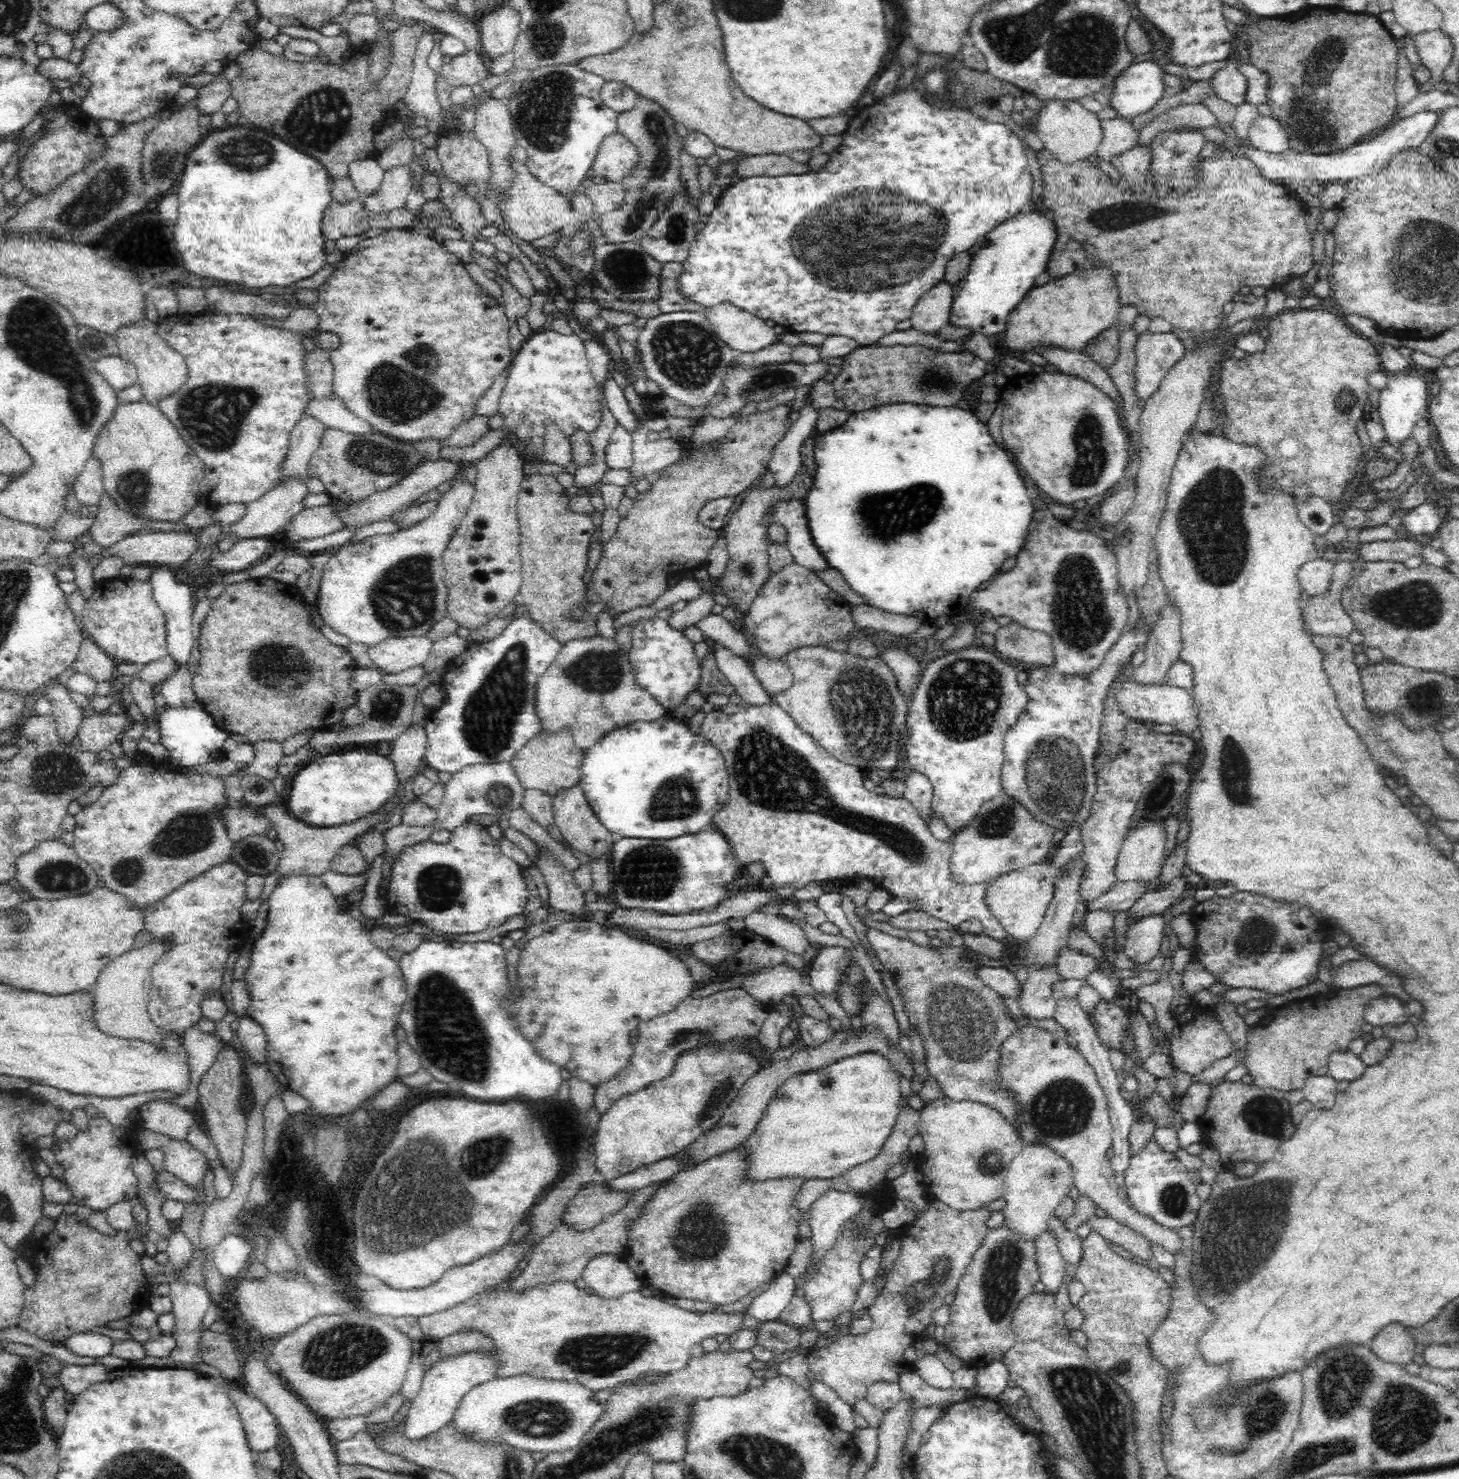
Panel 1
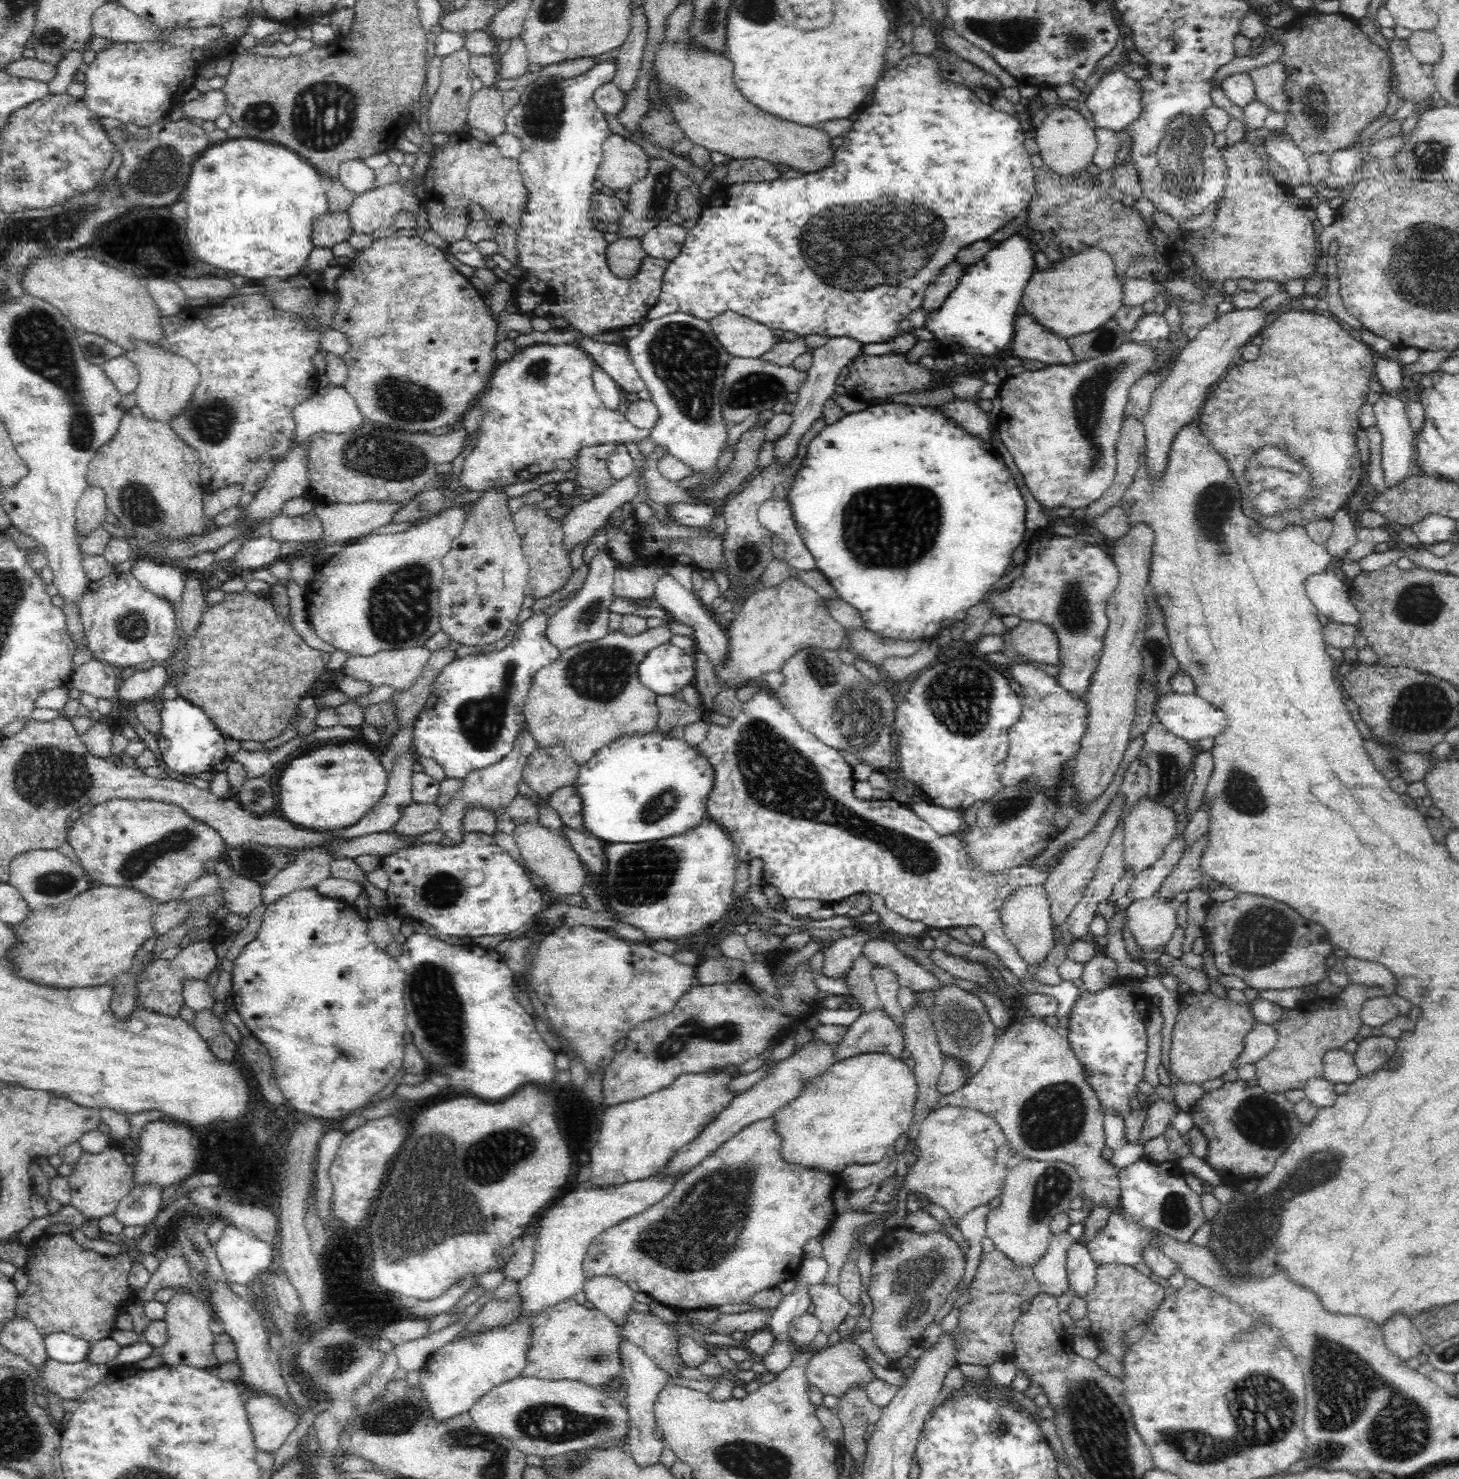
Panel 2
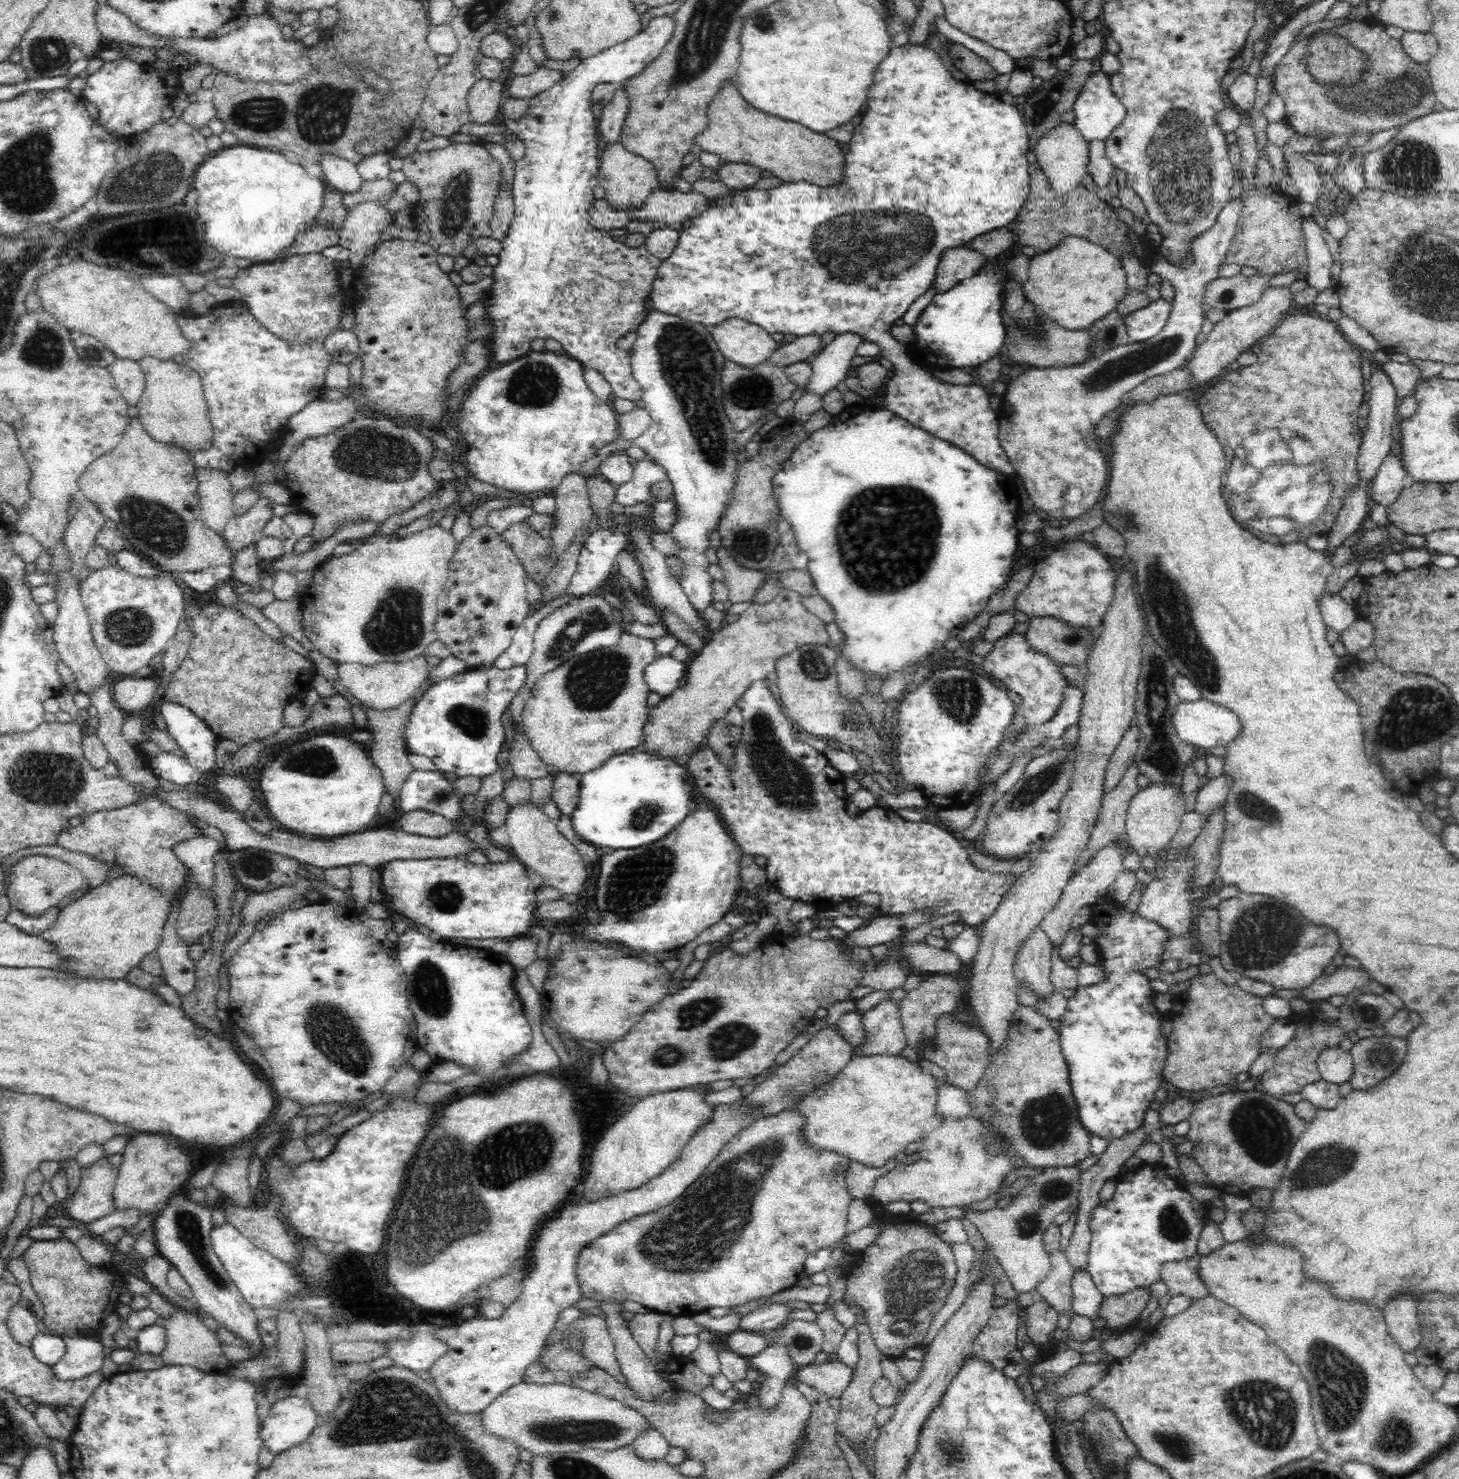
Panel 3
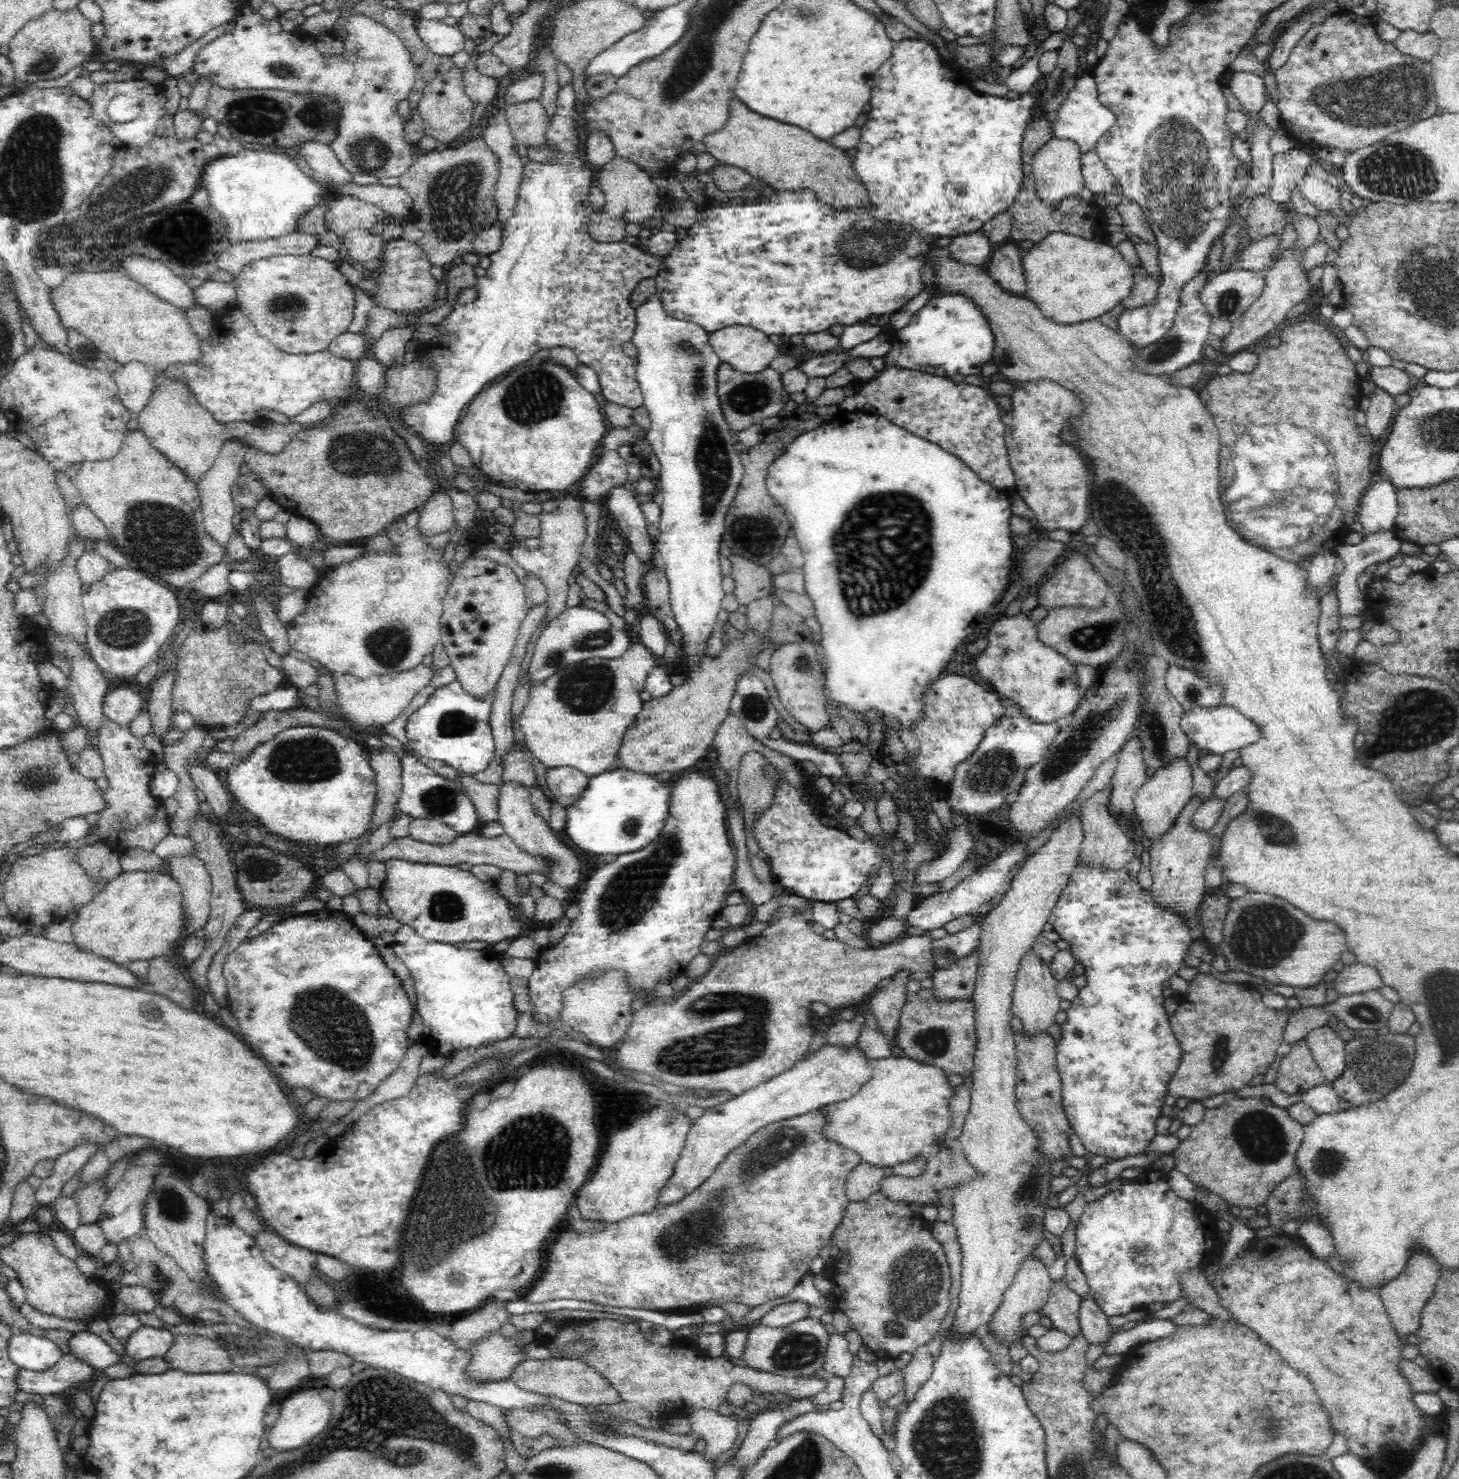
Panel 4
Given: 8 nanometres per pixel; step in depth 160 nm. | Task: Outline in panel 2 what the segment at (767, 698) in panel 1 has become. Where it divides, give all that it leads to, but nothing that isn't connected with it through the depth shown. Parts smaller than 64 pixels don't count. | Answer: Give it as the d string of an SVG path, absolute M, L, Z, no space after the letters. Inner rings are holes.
M666 573L656 580L653 592L656 602L666 612L670 620L678 621L692 629L694 644L699 646L714 665L720 664L728 654L728 637L722 628L712 619L712 614L700 604L698 597L692 590L686 590L672 575Z

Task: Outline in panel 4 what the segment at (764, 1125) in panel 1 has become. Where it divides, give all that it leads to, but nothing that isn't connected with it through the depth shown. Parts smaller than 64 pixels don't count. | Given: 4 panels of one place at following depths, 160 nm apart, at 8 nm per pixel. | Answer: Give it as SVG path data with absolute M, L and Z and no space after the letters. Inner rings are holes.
M908 1057L872 1059L869 1066L873 1074L856 1094L820 1108L827 1116L823 1136L830 1143L857 1152L864 1162L878 1167L914 1160L928 1144L942 1148L944 1143L938 1140L953 1123L949 1104L955 1089L949 1083L948 1074L941 1068Z

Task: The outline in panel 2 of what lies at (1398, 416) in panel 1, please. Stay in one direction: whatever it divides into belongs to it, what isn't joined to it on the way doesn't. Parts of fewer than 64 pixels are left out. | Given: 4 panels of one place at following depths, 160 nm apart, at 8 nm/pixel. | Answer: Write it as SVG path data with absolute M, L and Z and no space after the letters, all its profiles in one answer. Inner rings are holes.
M1403 390L1391 395L1381 395L1379 400L1373 404L1375 412L1376 423L1382 435L1382 442L1380 442L1380 467L1382 467L1382 475L1386 486L1391 489L1398 486L1406 477L1411 476L1410 464L1415 453L1414 440L1415 432L1408 423L1406 417L1407 407L1409 401L1406 397L1407 393Z

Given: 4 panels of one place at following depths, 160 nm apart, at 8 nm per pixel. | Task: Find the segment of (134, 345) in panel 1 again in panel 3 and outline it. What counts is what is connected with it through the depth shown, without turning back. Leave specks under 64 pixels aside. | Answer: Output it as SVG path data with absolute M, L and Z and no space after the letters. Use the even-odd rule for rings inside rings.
M142 358L139 366L145 375L145 389L137 402L139 421L156 442L180 446L192 455L208 450L213 438L213 426L209 422L209 408L203 395L200 376L188 366L163 362L156 358Z

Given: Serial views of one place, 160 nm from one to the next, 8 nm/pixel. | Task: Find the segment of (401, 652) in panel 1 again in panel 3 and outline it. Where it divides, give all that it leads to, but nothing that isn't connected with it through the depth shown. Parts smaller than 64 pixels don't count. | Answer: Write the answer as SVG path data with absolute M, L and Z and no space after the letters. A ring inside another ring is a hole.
M418 655L404 662L384 661L372 666L364 666L360 663L339 663L337 670L340 682L363 707L384 712L384 710L394 710L404 702L408 702L429 676L431 667L422 655Z

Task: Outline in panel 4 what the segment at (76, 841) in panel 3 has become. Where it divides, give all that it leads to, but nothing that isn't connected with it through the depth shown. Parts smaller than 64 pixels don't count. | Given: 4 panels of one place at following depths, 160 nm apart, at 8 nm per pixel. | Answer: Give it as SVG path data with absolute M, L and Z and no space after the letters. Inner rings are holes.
M104 719L98 734L98 752L102 757L103 772L108 788L103 792L104 809L96 814L96 822L88 827L84 840L94 839L94 844L108 846L111 850L123 852L130 846L152 851L162 841L168 829L169 815L162 803L150 795L149 784L157 764L154 753L144 747L140 738L132 735L128 726L119 726Z

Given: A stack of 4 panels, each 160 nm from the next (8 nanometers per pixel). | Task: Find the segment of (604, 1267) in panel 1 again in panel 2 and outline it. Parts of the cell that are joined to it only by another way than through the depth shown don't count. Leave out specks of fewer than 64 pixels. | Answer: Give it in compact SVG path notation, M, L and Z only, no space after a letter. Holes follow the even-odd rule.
M594 1275L585 1281L583 1292L593 1308L612 1319L619 1330L624 1330L625 1322L628 1322L627 1312L633 1303L632 1289L624 1281L606 1275Z

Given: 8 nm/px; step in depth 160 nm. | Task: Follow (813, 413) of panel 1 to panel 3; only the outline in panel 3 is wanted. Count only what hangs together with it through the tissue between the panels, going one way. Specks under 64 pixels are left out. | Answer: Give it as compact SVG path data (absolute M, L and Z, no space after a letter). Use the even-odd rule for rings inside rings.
M856 333L838 334L820 353L810 359L813 375L804 387L809 392L824 396L850 375L851 361L863 338Z

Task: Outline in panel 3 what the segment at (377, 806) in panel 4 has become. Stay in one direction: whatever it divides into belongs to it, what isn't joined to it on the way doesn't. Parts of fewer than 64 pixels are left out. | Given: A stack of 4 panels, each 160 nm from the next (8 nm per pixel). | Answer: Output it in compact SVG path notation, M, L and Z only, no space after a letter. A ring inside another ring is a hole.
M414 698L408 699L402 706L394 708L394 710L384 710L377 712L364 708L367 715L368 725L371 733L372 744L370 744L370 758L373 764L381 771L384 783L384 793L388 793L394 798L398 798L401 793L404 781L415 770L410 761L408 761L409 750L405 744L405 725L410 717L411 711L415 706Z

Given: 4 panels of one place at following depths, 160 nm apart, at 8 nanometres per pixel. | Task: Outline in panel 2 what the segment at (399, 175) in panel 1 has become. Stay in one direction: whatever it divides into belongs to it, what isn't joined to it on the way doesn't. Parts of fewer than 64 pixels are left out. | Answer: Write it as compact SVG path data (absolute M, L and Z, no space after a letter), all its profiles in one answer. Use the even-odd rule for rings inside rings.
M400 183L389 184L377 189L372 189L368 192L357 195L352 201L350 208L347 210L348 220L354 235L372 235L375 230L382 228L393 227L394 217L402 210L411 210L416 216L416 231L422 240L431 246L436 246L438 249L445 250L449 247L444 239L440 238L436 233L433 233L430 224L426 220L426 204L422 199L406 193Z

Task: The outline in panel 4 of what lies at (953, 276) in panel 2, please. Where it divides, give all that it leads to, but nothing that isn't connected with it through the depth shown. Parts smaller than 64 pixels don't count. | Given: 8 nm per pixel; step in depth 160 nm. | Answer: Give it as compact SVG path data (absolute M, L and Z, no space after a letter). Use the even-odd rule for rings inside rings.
M981 229L957 237L948 247L952 259L966 265L976 266L982 266L986 258L991 256L992 250L994 250L994 246Z

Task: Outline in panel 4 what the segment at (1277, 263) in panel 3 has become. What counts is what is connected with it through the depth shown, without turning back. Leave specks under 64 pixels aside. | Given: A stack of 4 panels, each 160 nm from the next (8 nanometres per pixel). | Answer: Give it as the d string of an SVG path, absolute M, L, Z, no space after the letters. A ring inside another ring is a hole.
M1270 196L1256 197L1247 208L1250 242L1266 238L1266 234L1282 234L1284 232L1284 214L1278 210L1278 206L1270 200Z

